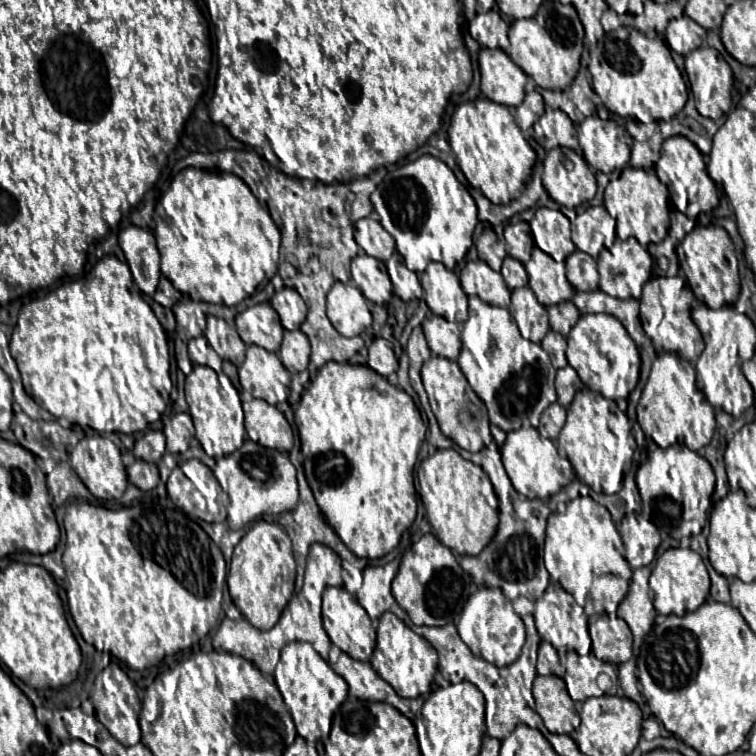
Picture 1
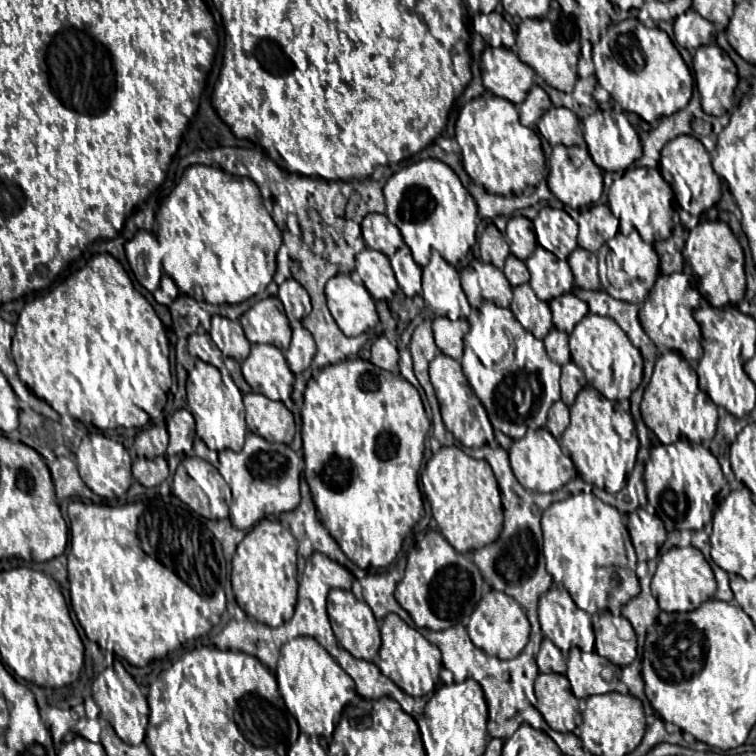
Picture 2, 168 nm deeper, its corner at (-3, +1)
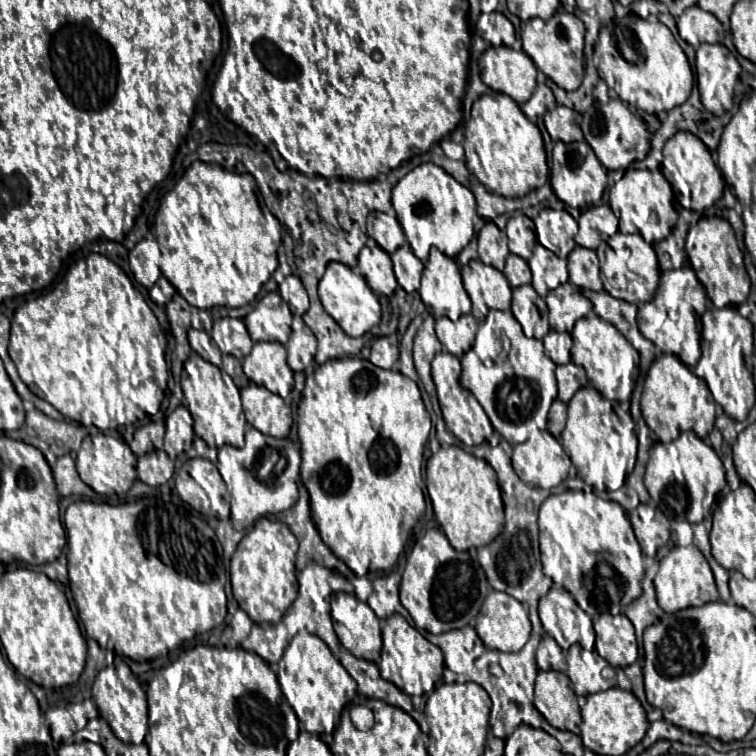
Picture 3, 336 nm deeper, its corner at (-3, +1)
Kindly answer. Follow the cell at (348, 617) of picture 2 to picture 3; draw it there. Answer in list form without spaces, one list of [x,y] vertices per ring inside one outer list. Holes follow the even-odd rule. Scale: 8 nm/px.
[[[336,593],[332,597],[332,621],[341,645],[360,659],[378,663],[382,649],[380,621],[366,603],[350,593]]]

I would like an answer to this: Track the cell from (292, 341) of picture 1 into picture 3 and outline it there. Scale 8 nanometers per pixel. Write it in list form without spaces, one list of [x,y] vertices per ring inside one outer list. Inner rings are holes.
[[[294,317],[292,323],[292,335],[288,341],[288,365],[292,371],[304,371],[312,361],[316,353],[316,337],[306,329],[306,323],[300,317]]]

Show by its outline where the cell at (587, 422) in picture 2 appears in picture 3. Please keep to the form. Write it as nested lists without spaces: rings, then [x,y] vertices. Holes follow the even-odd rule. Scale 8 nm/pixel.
[[[592,385],[578,389],[578,393],[574,393],[574,397],[568,403],[568,423],[562,431],[560,443],[566,449],[572,463],[576,465],[578,475],[598,491],[621,488],[628,471],[634,469],[636,463],[638,440],[635,436],[635,423],[630,412],[626,413],[624,409],[623,407],[623,417],[616,415],[614,403],[602,397]],[[596,417],[600,419],[598,425],[596,425]],[[608,417],[612,419],[610,423],[606,421]]]

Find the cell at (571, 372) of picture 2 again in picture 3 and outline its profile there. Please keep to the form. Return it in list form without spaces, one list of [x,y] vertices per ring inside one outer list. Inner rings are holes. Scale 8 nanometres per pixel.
[[[566,363],[566,365],[558,365],[556,367],[556,381],[558,381],[558,399],[568,403],[572,399],[572,395],[588,385],[586,373],[582,367],[574,365],[574,363]]]

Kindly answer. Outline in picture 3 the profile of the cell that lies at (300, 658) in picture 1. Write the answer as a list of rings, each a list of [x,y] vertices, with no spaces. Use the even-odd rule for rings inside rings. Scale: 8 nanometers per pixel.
[[[298,633],[284,649],[278,681],[284,697],[308,733],[332,731],[340,721],[342,709],[356,697],[356,681],[342,667],[342,663],[336,661],[328,645],[312,633]]]

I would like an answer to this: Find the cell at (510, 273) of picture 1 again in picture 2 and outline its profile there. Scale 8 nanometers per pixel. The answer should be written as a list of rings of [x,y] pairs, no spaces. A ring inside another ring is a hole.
[[[510,255],[510,257],[506,259],[506,265],[504,265],[502,271],[504,271],[504,275],[506,275],[506,279],[508,279],[508,283],[510,283],[512,287],[518,287],[518,285],[530,281],[530,275],[528,275],[528,269],[526,269],[524,261],[520,261],[520,259],[514,257],[514,255]]]

